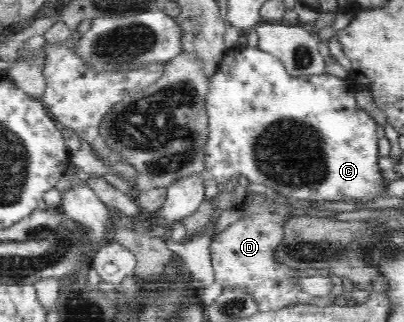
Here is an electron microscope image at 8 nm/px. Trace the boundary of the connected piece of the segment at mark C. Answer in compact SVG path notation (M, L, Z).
M243 44L236 46L227 52L223 61L218 67L217 73L209 79L208 98L205 100L205 109L208 112L209 138L207 147L204 148L205 170L207 174L218 182L224 184L231 178L244 179L246 182L263 184L274 194L281 195L283 198L293 198L297 200L313 201L332 201L345 203L367 204L374 198L384 198L384 190L388 185L383 181L383 172L379 167L379 147L377 136L377 123L371 118L367 111L357 105L355 92L349 90L346 80L340 80L331 74L305 75L294 77L289 75L284 65L277 57L261 51L257 47L248 47Z

